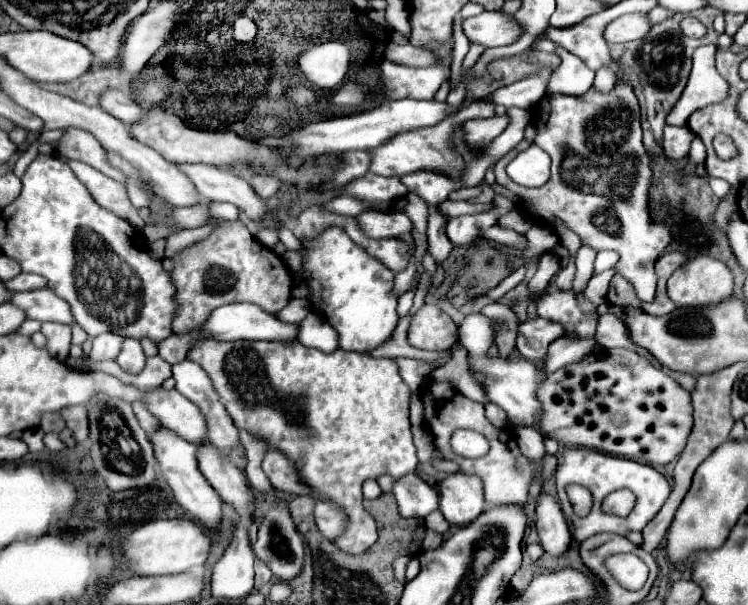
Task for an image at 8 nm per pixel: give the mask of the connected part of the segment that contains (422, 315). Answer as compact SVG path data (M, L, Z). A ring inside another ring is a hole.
M425 304L409 326L409 344L423 350L447 350L457 342L457 326L435 304Z

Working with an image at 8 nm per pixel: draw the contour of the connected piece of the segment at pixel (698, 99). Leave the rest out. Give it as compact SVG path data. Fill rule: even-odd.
M701 46L695 50L693 58L693 70L689 76L689 84L669 114L669 124L687 124L689 116L703 106L723 102L729 96L729 84L715 68L715 52L717 46Z

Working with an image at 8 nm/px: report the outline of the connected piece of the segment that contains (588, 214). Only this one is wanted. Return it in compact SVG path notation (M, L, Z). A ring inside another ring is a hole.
M619 80L615 84L615 88L607 94L597 92L595 88L591 88L583 96L545 94L537 102L537 106L531 110L531 124L537 130L533 142L527 142L527 140L519 142L509 154L505 154L505 158L501 158L495 164L497 184L511 190L513 194L517 194L521 198L527 214L531 214L531 216L535 214L551 226L555 226L555 220L563 222L571 232L575 232L581 238L583 244L591 246L595 252L615 250L619 254L619 262L611 270L591 278L591 282L587 284L583 292L585 298L596 306L606 302L609 282L617 272L635 286L635 292L643 302L651 302L655 296L655 282L657 282L653 266L655 266L657 258L661 256L663 248L671 242L669 228L665 224L655 224L647 214L647 178L651 178L651 156L647 154L647 150L643 148L643 142L641 142L641 126L639 126L637 110L635 108L623 110L623 104L627 106L629 104L627 100L631 100L631 98L623 96L625 82L627 80ZM529 144L537 144L541 150L545 150L551 156L551 178L541 188L517 186L505 172L505 166L511 162L511 158L515 158L515 154L525 150Z

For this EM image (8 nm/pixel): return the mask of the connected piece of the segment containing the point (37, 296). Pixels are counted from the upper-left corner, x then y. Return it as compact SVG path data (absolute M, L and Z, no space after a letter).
M49 288L31 290L31 292L13 292L11 304L23 308L27 312L27 318L35 318L41 322L45 320L61 322L61 324L75 322L69 304Z

